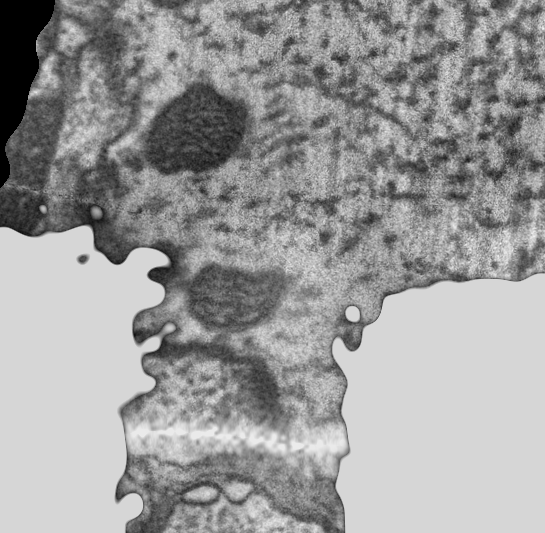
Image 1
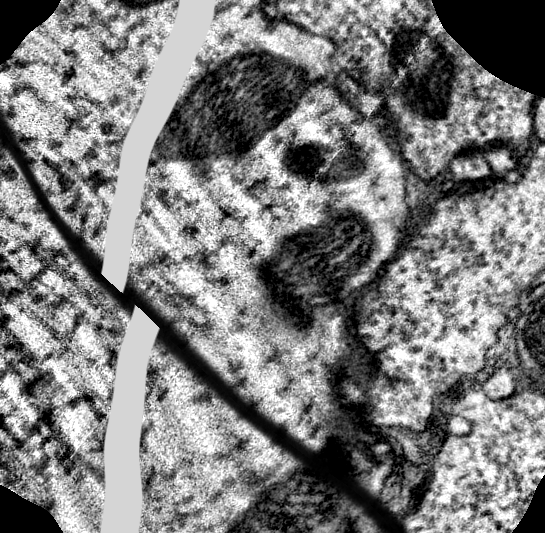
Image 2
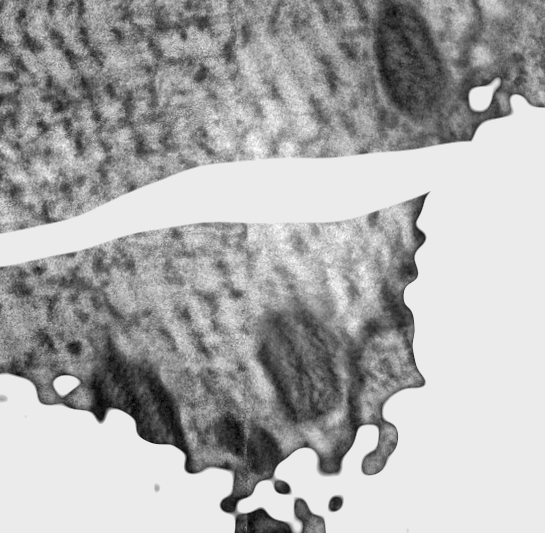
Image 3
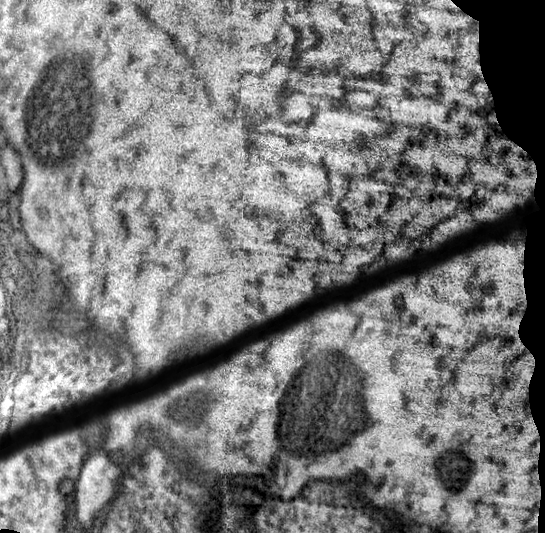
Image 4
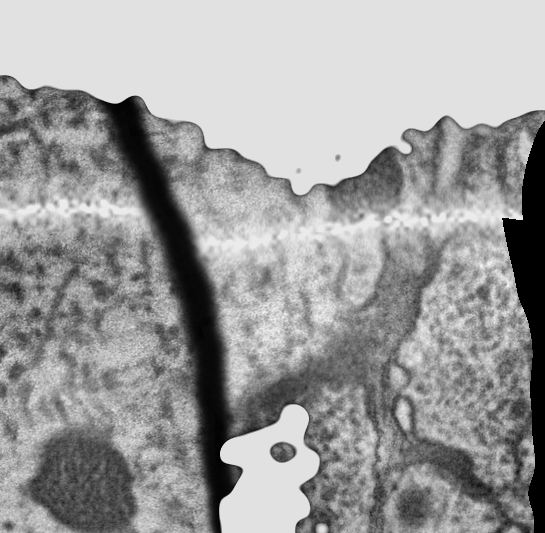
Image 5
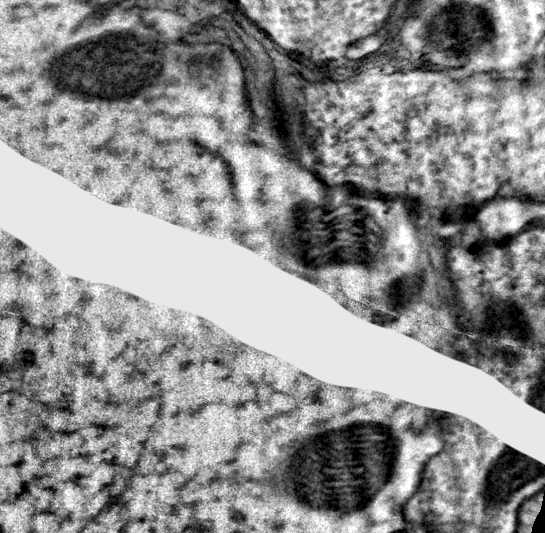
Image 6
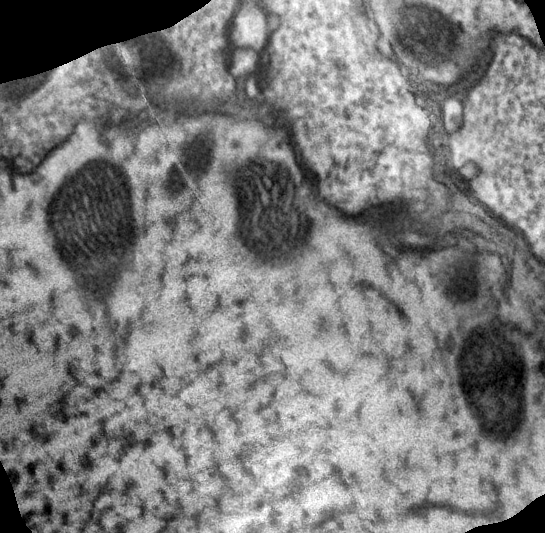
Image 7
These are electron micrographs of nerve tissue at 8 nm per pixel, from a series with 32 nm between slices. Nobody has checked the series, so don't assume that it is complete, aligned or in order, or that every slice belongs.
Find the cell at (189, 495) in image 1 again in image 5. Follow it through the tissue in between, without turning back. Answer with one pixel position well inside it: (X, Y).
(402, 413)

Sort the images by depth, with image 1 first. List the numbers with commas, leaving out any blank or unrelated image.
1, 5, 4, 6, 7, 3, 2

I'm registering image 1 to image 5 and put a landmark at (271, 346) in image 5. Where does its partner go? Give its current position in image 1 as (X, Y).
(311, 384)

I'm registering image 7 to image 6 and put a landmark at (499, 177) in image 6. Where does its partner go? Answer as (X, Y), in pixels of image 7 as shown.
(287, 23)

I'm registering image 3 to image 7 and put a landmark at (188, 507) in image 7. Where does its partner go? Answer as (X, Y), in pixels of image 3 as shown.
(85, 105)

